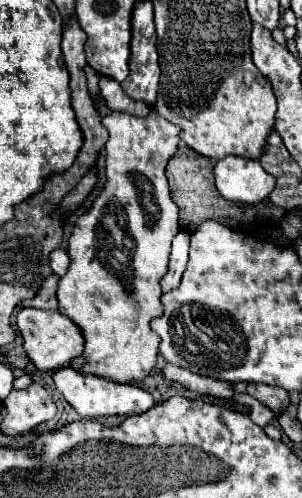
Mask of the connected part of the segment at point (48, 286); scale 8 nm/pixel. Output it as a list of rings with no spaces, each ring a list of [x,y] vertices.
[[[50,275],[48,279],[44,279],[40,291],[32,299],[28,299],[28,303],[20,303],[20,307],[34,305],[38,309],[56,311],[58,309],[58,303],[56,303],[56,283],[58,283],[58,277],[56,275]]]

